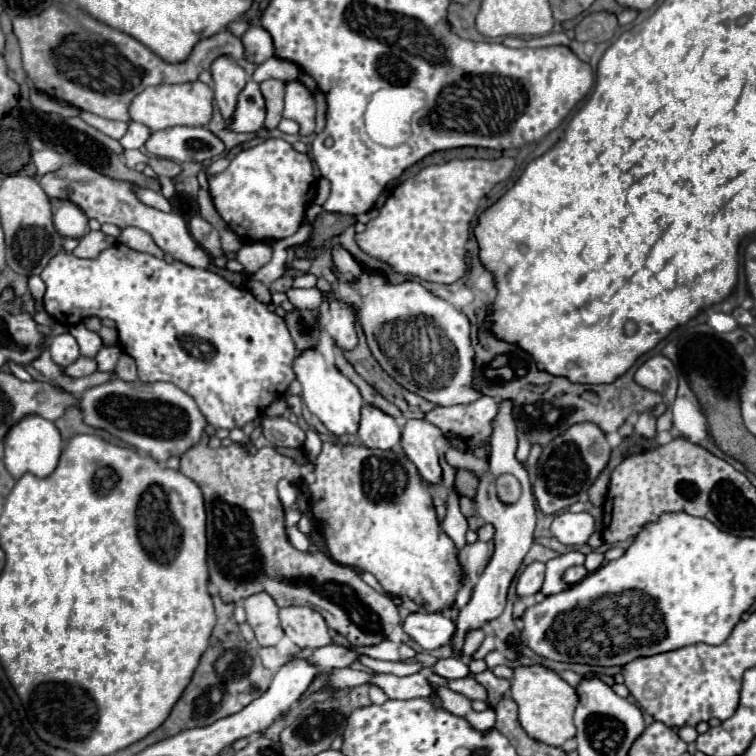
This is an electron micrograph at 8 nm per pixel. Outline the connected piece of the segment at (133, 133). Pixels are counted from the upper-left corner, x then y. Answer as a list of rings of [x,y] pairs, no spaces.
[[[132,121],[128,125],[128,133],[120,139],[120,143],[124,149],[142,149],[144,143],[148,141],[148,135],[152,135],[152,131],[146,125]]]

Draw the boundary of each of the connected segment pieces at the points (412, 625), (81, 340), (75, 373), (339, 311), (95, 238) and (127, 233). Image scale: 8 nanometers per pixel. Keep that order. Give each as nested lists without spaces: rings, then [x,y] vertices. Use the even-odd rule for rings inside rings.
[[[416,611],[404,617],[402,621],[404,633],[408,633],[422,649],[432,651],[446,643],[450,643],[454,633],[454,623],[444,617],[442,613],[428,613],[428,611]]]
[[[82,323],[78,325],[72,325],[70,327],[70,333],[76,337],[78,345],[80,345],[80,353],[84,357],[96,357],[96,353],[104,347],[102,343],[102,337],[90,329],[86,329]]]
[[[78,357],[76,363],[64,369],[64,373],[70,377],[86,377],[86,375],[92,375],[94,371],[96,371],[96,359],[84,359],[84,357]]]
[[[330,301],[330,313],[332,313],[332,319],[326,325],[326,331],[336,339],[336,343],[342,349],[352,349],[358,341],[356,331],[354,331],[352,311],[346,305],[338,303],[338,301]]]
[[[90,231],[80,239],[80,245],[72,253],[80,259],[96,259],[96,255],[100,255],[100,251],[104,251],[110,245],[112,241],[106,241],[106,235],[102,231]]]
[[[126,227],[126,229],[122,231],[122,235],[120,235],[118,241],[122,241],[124,245],[128,245],[128,247],[134,249],[134,251],[150,253],[150,255],[154,255],[154,257],[162,257],[162,255],[164,255],[162,249],[152,241],[152,237],[150,237],[146,231],[136,229],[136,227]]]

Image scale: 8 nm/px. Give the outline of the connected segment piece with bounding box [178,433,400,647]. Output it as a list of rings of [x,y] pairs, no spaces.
[[[208,433],[202,435],[202,439],[192,445],[182,457],[180,457],[180,473],[188,475],[204,495],[206,505],[206,535],[208,535],[208,571],[210,581],[216,585],[220,597],[226,603],[240,603],[240,599],[246,599],[254,593],[268,593],[278,607],[286,605],[306,605],[318,611],[328,627],[332,627],[336,633],[344,635],[352,645],[378,645],[382,643],[382,637],[386,637],[386,631],[392,631],[396,625],[400,625],[400,613],[394,601],[378,591],[374,591],[370,585],[366,585],[360,579],[360,573],[352,567],[340,565],[332,561],[324,553],[302,553],[296,551],[284,531],[284,509],[276,493],[276,483],[292,473],[294,461],[286,455],[280,455],[272,447],[264,447],[256,453],[250,453],[242,443],[232,443],[228,447],[212,449],[208,445]]]

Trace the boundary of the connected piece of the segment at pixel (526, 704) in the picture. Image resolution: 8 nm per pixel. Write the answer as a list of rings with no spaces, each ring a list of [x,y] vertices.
[[[538,663],[528,665],[528,667],[518,665],[512,671],[514,671],[514,677],[512,677],[510,695],[518,703],[520,725],[532,739],[542,741],[546,745],[562,747],[568,739],[576,735],[576,727],[572,719],[574,709],[576,709],[576,689],[568,685],[558,673]]]

